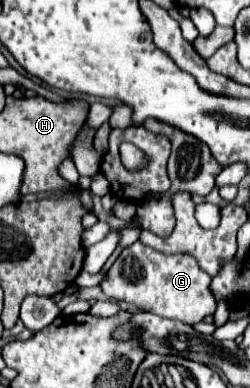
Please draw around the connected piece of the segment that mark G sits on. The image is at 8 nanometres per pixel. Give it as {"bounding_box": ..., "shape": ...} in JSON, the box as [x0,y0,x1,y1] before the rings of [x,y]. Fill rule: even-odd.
{"bounding_box":[101,241,215,325],"shape":[[[139,241],[119,253],[105,279],[101,281],[101,291],[109,299],[125,301],[141,311],[149,311],[167,319],[177,319],[187,325],[195,325],[207,315],[215,313],[211,277],[201,271],[191,255],[163,255]]]}

